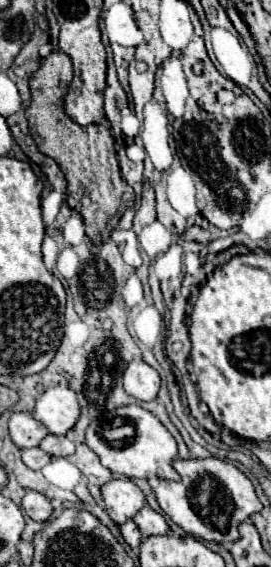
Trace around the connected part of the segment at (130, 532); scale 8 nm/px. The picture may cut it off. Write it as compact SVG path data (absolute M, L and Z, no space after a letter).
M127 520L125 524L121 524L121 536L123 536L123 540L133 548L133 550L137 550L139 548L139 544L141 544L141 534L139 534L139 530L137 530L137 526L135 526L135 522L133 520Z

